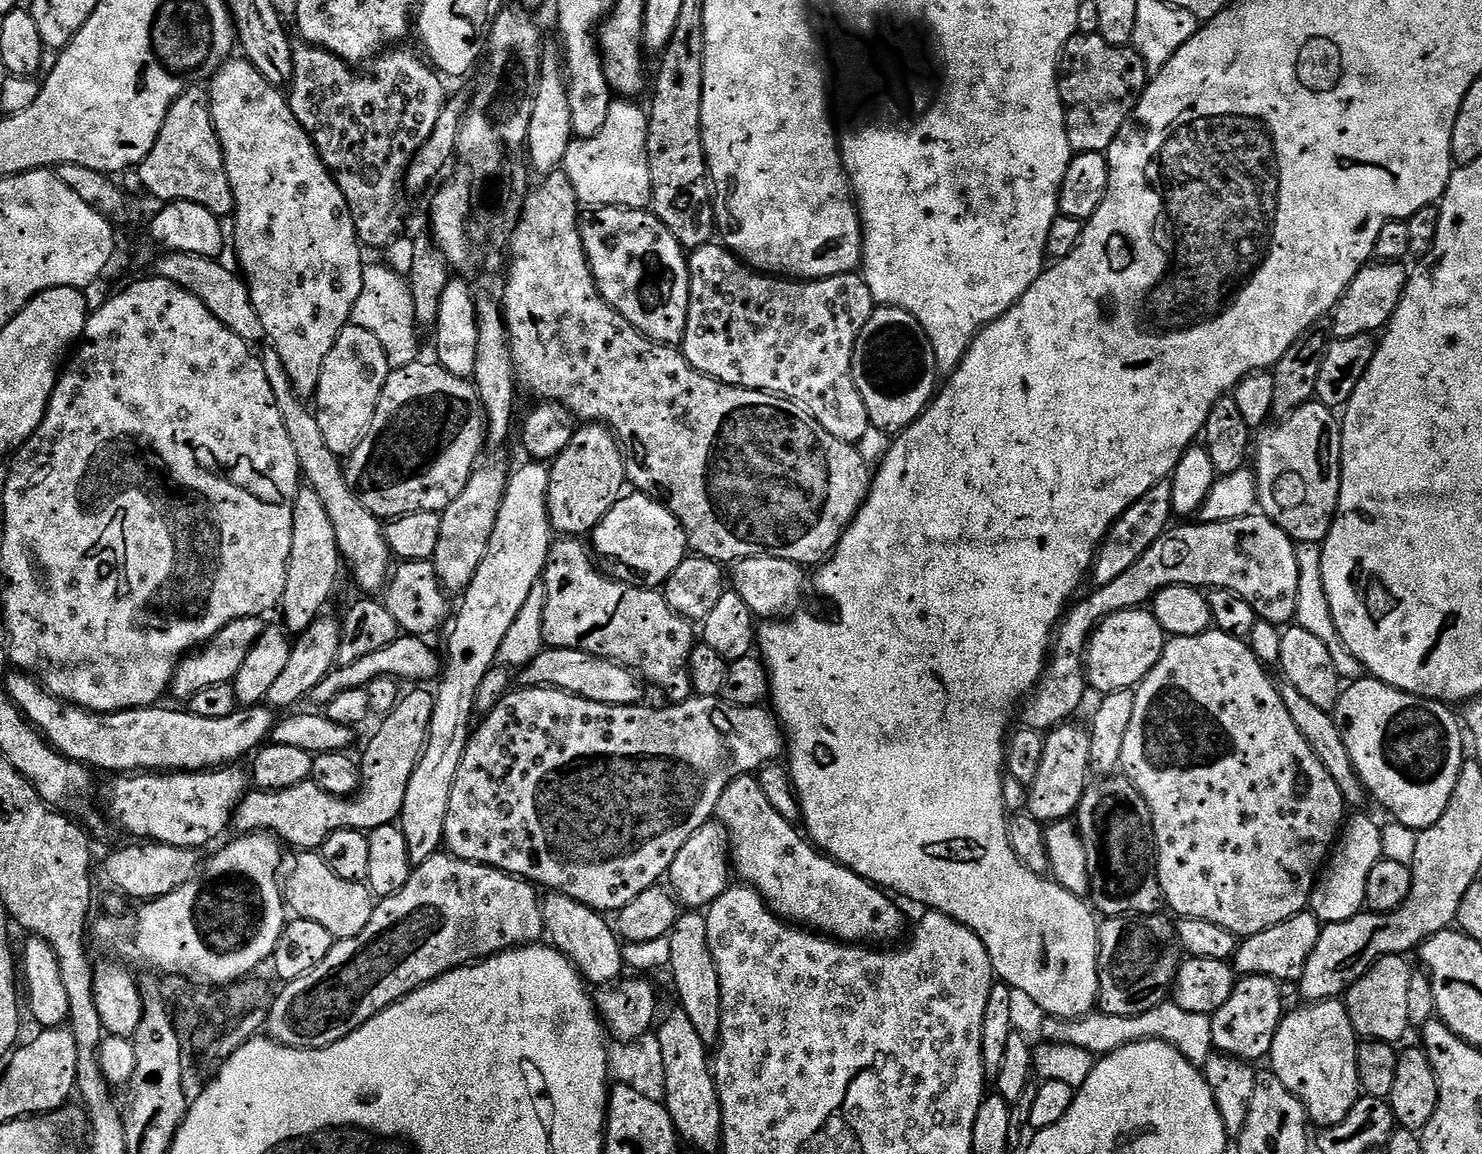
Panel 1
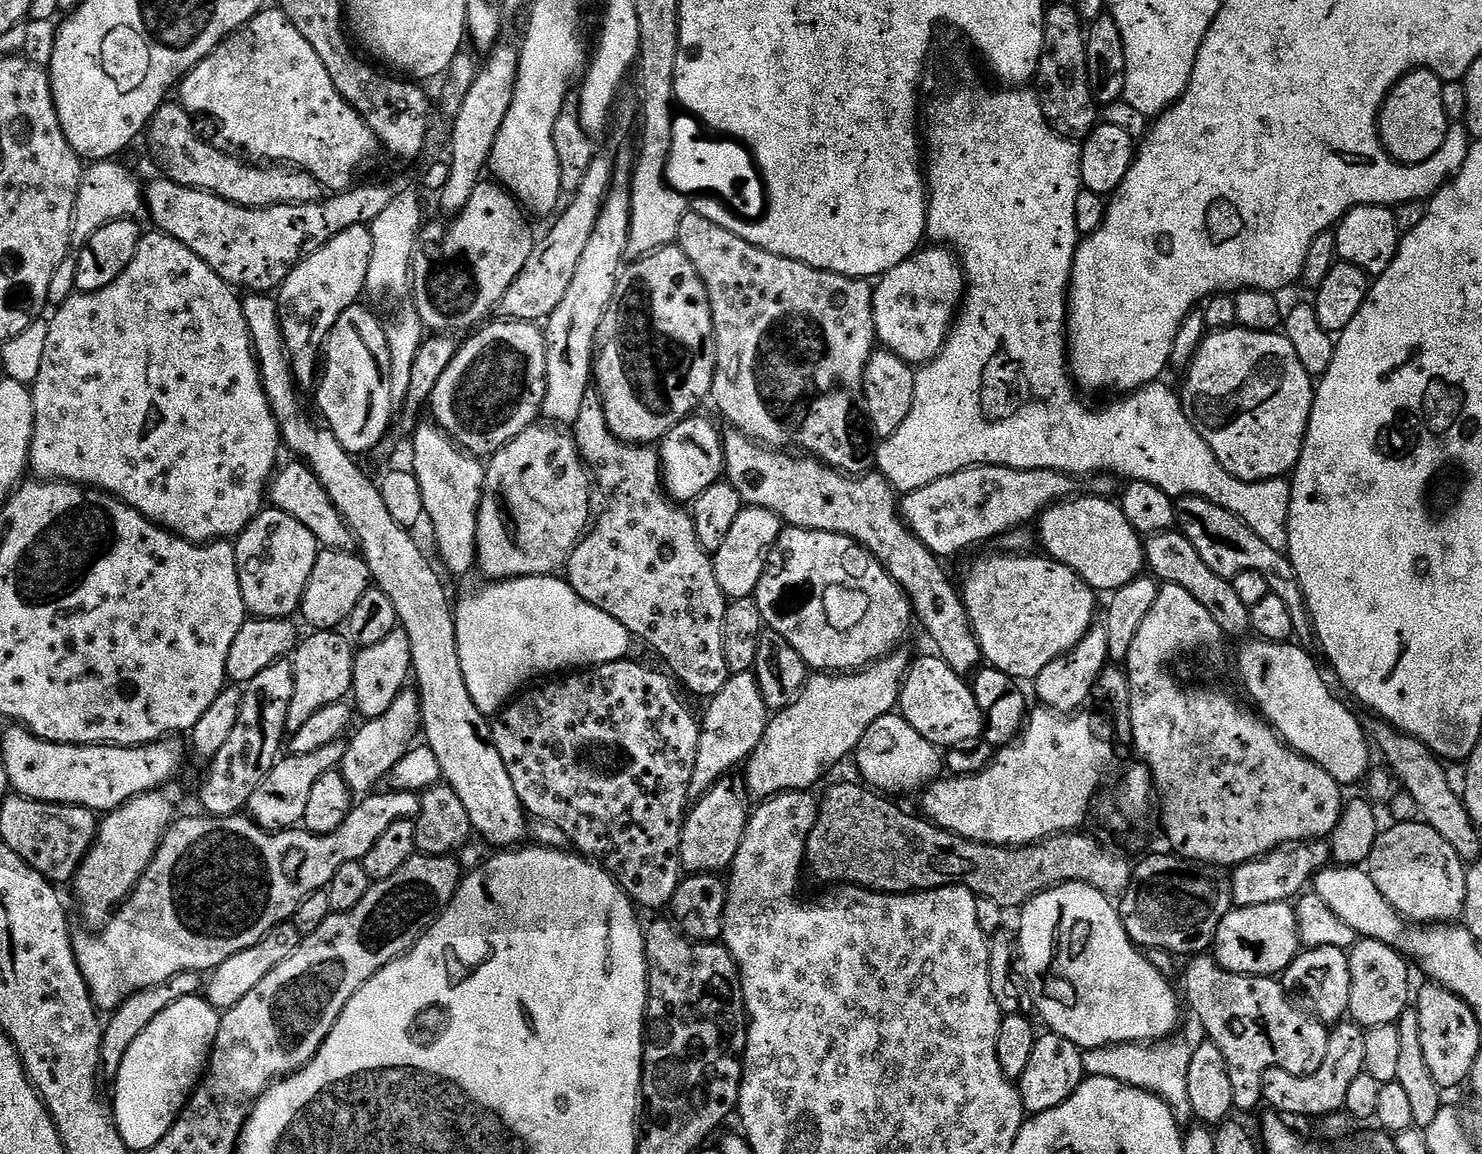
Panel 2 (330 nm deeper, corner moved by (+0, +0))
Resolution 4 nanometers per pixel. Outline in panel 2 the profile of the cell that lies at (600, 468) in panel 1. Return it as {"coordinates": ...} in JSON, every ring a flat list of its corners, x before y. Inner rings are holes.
{"coordinates":[[678,246,659,248,657,252,651,252,648,256,641,256,633,259,621,271,620,279,616,282,616,289,612,295,610,306,604,312,602,322,598,326,596,335,596,351,594,353,594,388,600,393,600,401,604,404,606,422,610,426,612,433,623,440,625,444,639,444,641,446,652,446,663,440,664,435,675,425,691,417,696,407,705,399,709,399,714,374,716,373,716,331,714,330,714,318,712,317,712,307,706,286,694,270,690,258]]}

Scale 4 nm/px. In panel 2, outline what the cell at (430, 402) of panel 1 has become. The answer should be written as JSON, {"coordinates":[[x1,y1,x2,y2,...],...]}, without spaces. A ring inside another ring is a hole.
{"coordinates":[[500,318,497,321,497,324,485,323,467,337,469,340,465,344,457,347,450,366,446,366,442,378,438,378,434,393,434,402,438,404,442,416,439,427,477,458,491,457,492,453,518,438,522,430,533,427,537,423,536,415,541,415,546,398,548,342,545,333,541,329,539,332,535,323,526,320]]}

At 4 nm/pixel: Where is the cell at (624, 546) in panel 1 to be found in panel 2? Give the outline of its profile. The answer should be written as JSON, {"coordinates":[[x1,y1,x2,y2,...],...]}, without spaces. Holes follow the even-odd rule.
{"coordinates":[[691,416,675,424,659,441,660,466,664,487,671,499,680,504,690,504,702,491,719,483,724,471,724,443,720,430,704,418]]}

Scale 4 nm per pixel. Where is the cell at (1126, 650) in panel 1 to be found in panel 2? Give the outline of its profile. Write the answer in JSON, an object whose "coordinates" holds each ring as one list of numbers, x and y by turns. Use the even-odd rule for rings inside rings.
{"coordinates":[[1008,554,1012,556,980,556,968,568,968,573,964,576,964,588,962,587,962,599,968,617,972,623,974,634,980,643,980,655,991,667,1002,670,1008,676,1017,682,1035,681,1038,674,1042,674,1042,670,1046,670,1046,666,1050,666,1050,662,1054,662,1054,658,1064,656,1074,646,1078,646,1078,642,1082,642,1082,638,1092,628,1096,616,1096,599,1097,593,1092,589,1080,575,1072,568,1067,568,1065,564,1061,564,1059,560,1049,558,1047,555,1040,556,1024,556,1028,554]]}

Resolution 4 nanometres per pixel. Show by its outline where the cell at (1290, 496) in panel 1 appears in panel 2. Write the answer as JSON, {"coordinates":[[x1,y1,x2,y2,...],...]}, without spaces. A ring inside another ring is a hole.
{"coordinates":[[1225,326,1219,330,1212,330,1205,335,1204,341,1200,343,1195,354,1192,355,1191,364,1187,365,1188,381,1184,384,1184,389,1179,389,1178,395,1183,403,1184,412,1188,415,1193,426,1198,430,1198,434,1210,446,1212,453,1218,458,1220,465,1227,470,1231,476,1236,476,1239,480,1255,482,1258,480,1275,480,1284,478,1295,469,1296,463,1300,460,1302,446,1304,445,1304,435,1310,422,1310,410,1312,409,1312,397,1314,395,1314,380,1309,376,1307,370,1302,366,1294,346,1288,341,1283,331,1275,332,1255,332,1249,328,1239,326]]}

